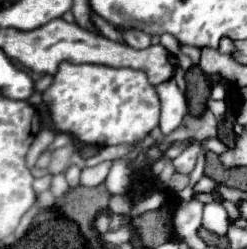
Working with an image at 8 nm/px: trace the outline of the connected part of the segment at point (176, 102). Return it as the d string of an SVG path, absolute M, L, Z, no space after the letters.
M175 80L157 86L157 94L161 98L161 122L159 128L163 134L171 134L175 128L181 126L183 116L187 114L187 100L177 88Z

